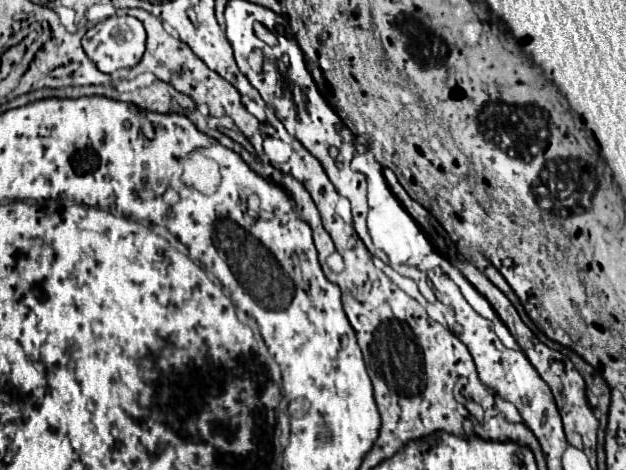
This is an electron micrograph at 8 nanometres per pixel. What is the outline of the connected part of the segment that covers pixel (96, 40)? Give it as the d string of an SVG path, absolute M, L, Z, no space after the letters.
M110 16L108 20L92 26L82 38L84 52L98 66L98 70L106 74L112 74L118 68L136 66L142 60L144 46L146 46L146 30L142 22L132 16Z

